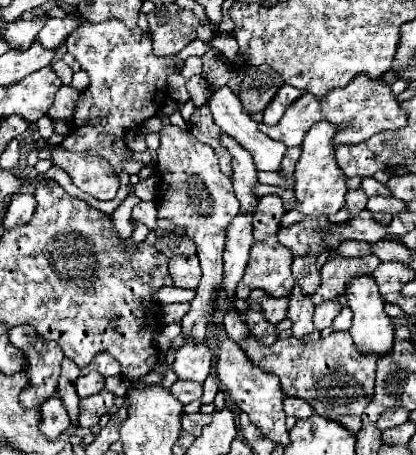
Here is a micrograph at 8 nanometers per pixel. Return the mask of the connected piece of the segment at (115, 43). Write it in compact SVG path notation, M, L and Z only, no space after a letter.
M109 19L103 23L89 23L83 21L69 37L67 37L67 51L79 61L81 69L89 73L89 87L79 93L77 105L73 109L73 131L63 139L63 147L67 151L85 153L95 151L101 157L109 159L115 171L119 171L121 189L115 199L99 201L87 193L83 193L71 177L61 167L51 167L45 177L53 179L59 187L63 187L69 195L85 199L91 207L111 215L129 195L129 173L123 171L123 163L131 159L131 149L125 145L125 133L143 125L151 119L167 97L167 77L171 73L179 73L183 61L177 57L157 57L153 53L151 33L139 27L129 29L119 19Z

